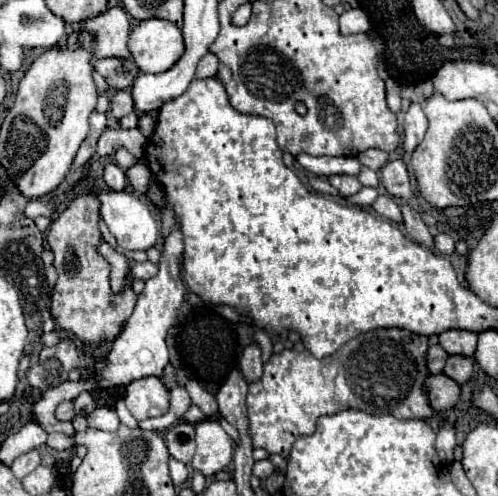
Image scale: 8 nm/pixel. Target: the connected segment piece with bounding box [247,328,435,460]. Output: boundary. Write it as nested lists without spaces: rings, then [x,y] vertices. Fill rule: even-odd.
[[[381,328],[353,338],[339,352],[323,360],[315,358],[309,350],[283,350],[281,354],[273,354],[271,360],[265,364],[261,380],[249,384],[247,416],[253,448],[263,448],[269,454],[281,454],[287,460],[295,438],[313,434],[319,416],[339,414],[343,410],[361,410],[375,416],[389,414],[399,420],[429,420],[431,416],[435,416],[435,410],[431,410],[431,404],[427,402],[425,388],[425,380],[429,376],[427,348],[427,336],[419,336],[403,328]]]

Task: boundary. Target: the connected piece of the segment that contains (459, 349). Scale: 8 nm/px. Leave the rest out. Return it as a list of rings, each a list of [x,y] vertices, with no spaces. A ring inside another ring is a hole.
[[[447,330],[439,334],[439,344],[447,354],[459,354],[465,358],[475,358],[477,334],[467,330]]]

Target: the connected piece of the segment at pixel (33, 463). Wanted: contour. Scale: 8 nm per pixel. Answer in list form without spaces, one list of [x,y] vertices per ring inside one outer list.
[[[31,450],[31,452],[27,452],[27,454],[21,454],[21,456],[13,462],[11,470],[13,470],[13,474],[15,474],[17,480],[23,480],[23,478],[25,478],[27,474],[31,474],[39,464],[41,464],[39,452],[37,452],[37,450]]]

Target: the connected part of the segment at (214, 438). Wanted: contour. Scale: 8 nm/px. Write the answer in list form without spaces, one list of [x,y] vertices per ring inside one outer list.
[[[203,420],[195,426],[197,452],[191,462],[193,470],[201,470],[207,478],[229,466],[233,460],[233,438],[219,426],[219,422]]]

